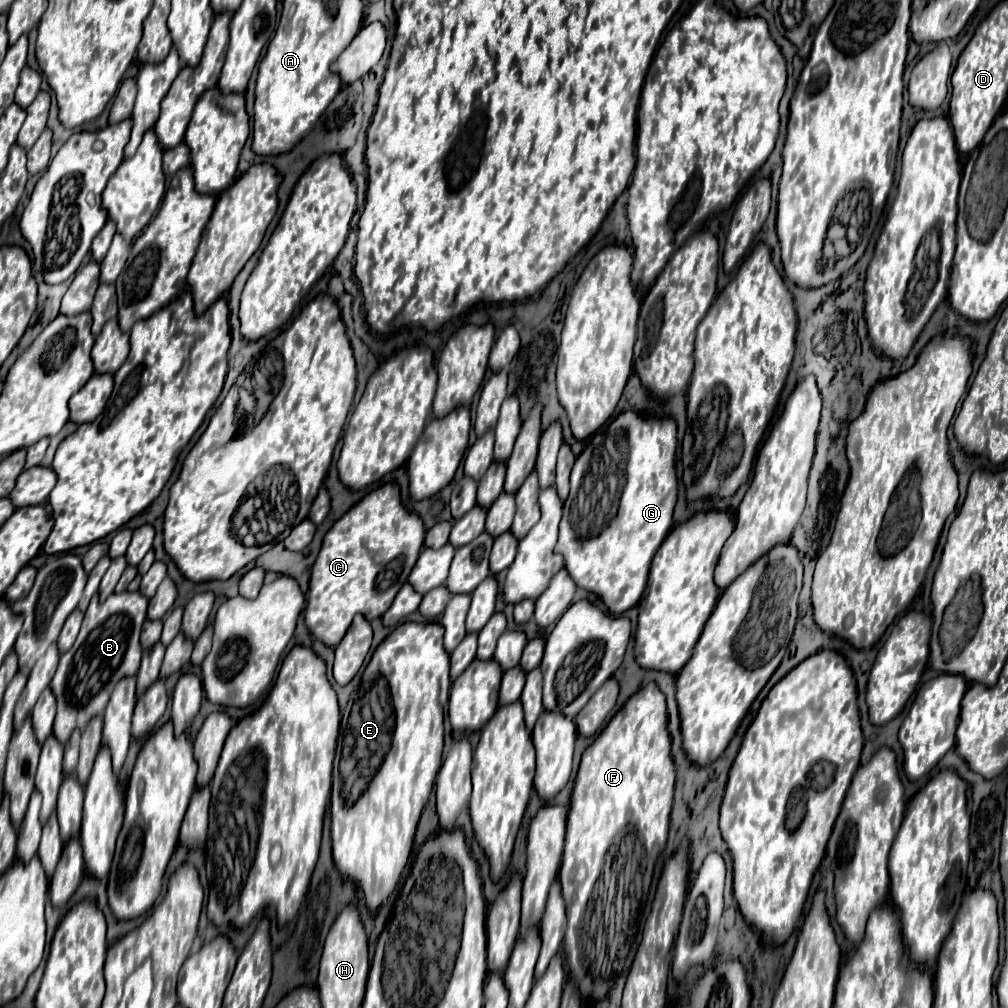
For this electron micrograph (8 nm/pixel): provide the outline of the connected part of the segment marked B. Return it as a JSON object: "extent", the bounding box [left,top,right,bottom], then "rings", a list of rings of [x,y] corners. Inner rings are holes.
{"extent":[50,592,148,744],"rings":[[[122,592],[108,596],[106,602],[92,598],[84,616],[82,630],[74,646],[60,656],[58,670],[50,682],[50,688],[58,702],[54,736],[66,744],[74,730],[84,730],[92,716],[102,716],[110,700],[112,688],[124,678],[134,676],[140,668],[140,632],[146,620],[148,600],[140,592]]]}

